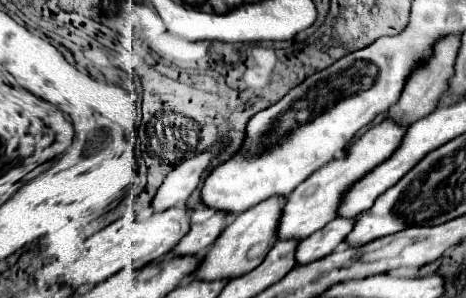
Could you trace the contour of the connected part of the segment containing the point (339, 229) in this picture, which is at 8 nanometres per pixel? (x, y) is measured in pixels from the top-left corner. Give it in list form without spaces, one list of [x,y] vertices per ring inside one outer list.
[[[333,219],[331,223],[327,223],[327,227],[311,233],[307,239],[301,239],[295,251],[295,267],[323,259],[339,249],[347,231],[351,231],[351,219]]]

